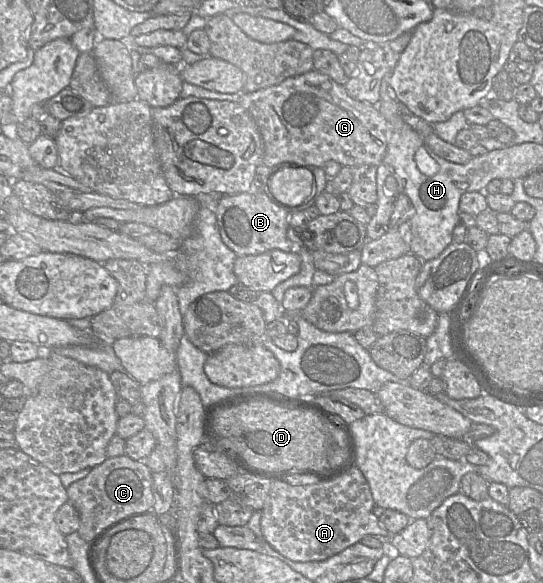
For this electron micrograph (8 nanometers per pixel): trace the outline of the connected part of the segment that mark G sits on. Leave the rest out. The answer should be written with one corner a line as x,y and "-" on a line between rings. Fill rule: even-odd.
315,69
289,77
271,87
242,92
238,95
237,102
249,112
259,128
264,144
263,164
269,168
283,164
322,167
328,161
335,161
346,167
378,166
386,154
388,124
377,105
352,98
345,86

